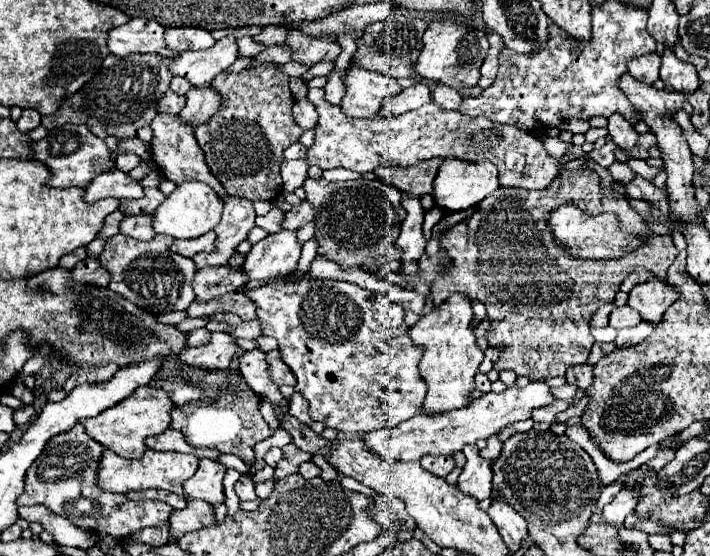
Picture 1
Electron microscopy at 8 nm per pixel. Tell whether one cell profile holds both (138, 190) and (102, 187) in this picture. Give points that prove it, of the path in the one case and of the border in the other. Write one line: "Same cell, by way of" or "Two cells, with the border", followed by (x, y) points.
Same cell, by way of (119, 191)

